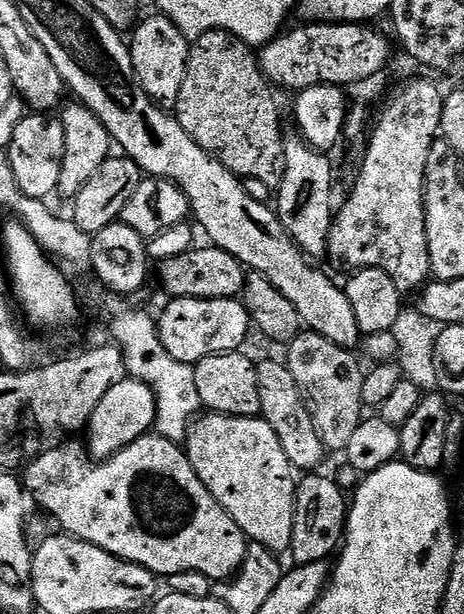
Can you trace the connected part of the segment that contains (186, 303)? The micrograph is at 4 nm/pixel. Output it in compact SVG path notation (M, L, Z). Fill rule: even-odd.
M175 299L162 311L157 320L160 341L176 361L199 363L209 355L242 351L246 338L252 335L252 324L246 304L236 299Z

